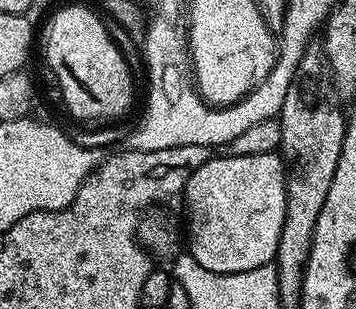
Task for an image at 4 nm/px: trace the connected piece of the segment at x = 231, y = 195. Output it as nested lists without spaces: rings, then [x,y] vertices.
[[[277,153],[263,155],[210,156],[203,167],[199,167],[187,179],[183,190],[185,197],[185,217],[189,220],[187,229],[187,253],[193,256],[198,270],[207,273],[242,273],[255,267],[270,264],[277,256],[279,235],[283,231],[283,219],[287,199],[285,198],[285,178],[287,165]]]

